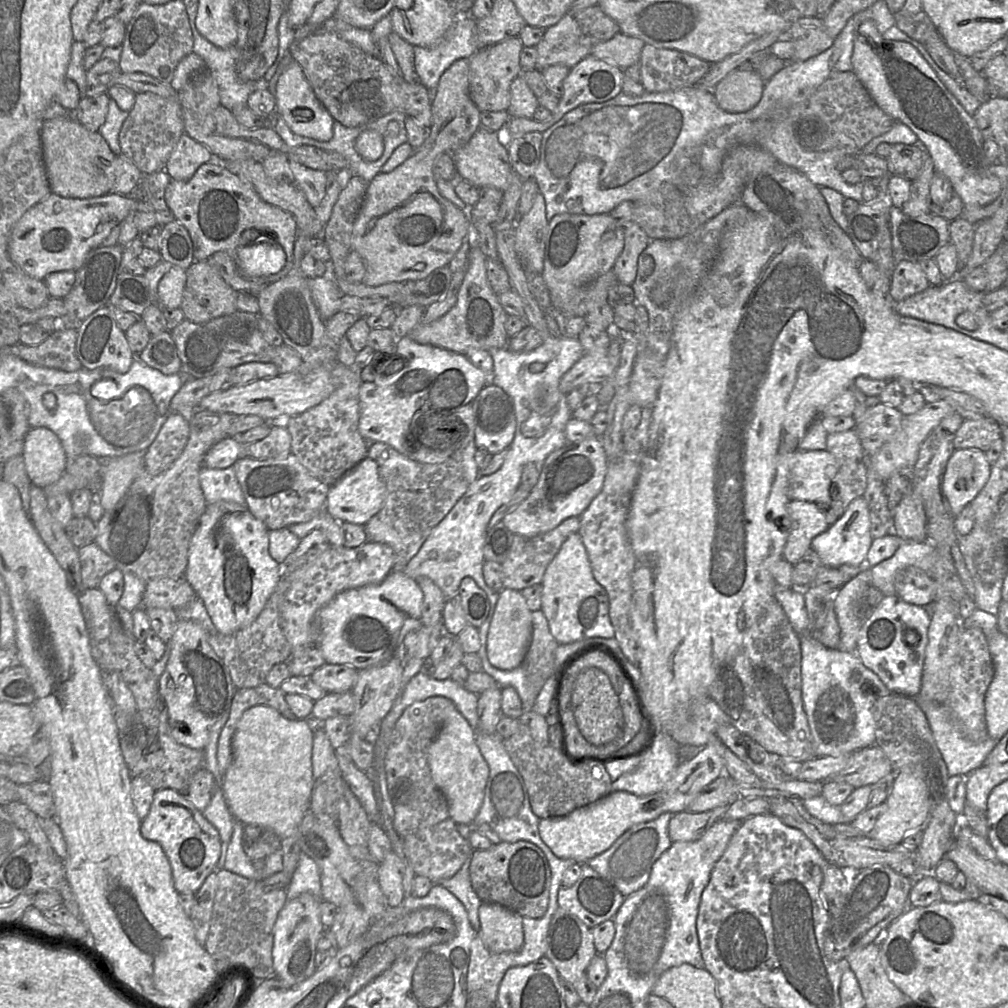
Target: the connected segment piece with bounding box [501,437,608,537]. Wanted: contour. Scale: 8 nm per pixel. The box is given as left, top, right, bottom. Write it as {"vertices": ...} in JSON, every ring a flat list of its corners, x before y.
{"vertices":[[587,437,551,452,540,464,537,483,528,496,501,522,513,533,525,537,544,534,570,517,579,517,600,493,608,458,601,437]]}

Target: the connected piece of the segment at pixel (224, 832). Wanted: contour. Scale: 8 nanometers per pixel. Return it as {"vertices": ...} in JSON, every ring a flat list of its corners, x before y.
{"vertices":[[220,783,213,793,209,805,205,808,203,814,206,819,218,830,221,840,221,857,225,859,228,853,228,847,233,835,234,818,227,806,224,793]]}

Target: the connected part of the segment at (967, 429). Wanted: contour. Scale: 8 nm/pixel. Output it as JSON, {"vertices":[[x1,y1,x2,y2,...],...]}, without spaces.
{"vertices":[[992,418,965,419,953,442,955,449,977,448,985,452,999,439,1002,439,1002,426]]}

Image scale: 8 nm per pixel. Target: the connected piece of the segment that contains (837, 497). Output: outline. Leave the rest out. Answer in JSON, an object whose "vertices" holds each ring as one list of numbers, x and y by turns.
{"vertices":[[855,429,828,433,826,449,835,456,839,464,838,471,831,484,833,502,830,502,829,505,840,517,851,501,863,496,865,492,867,486,867,455]]}

